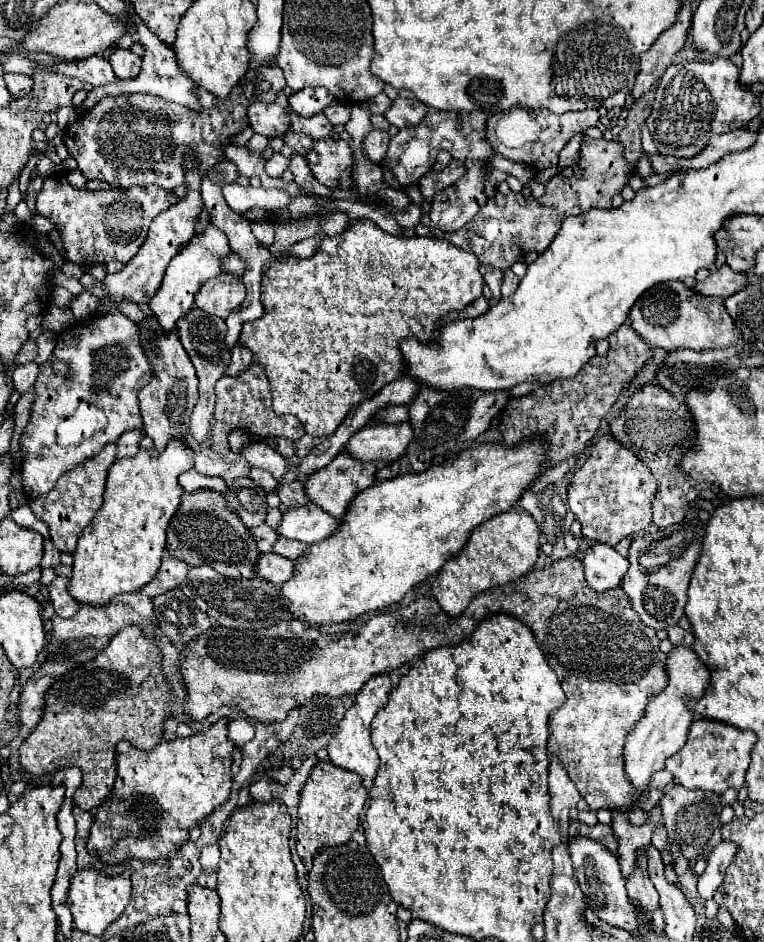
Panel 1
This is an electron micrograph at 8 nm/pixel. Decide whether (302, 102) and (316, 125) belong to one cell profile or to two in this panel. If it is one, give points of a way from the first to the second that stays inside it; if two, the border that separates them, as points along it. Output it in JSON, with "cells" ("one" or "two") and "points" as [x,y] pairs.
{"cells":"two","points":[[289,108],[292,108],[295,112],[298,112],[300,115],[303,116],[312,116],[316,113],[324,112]]}

